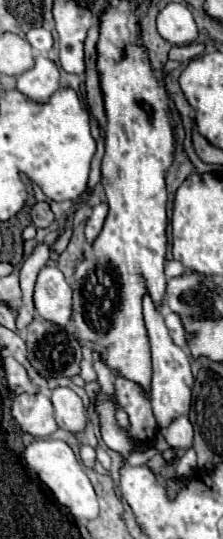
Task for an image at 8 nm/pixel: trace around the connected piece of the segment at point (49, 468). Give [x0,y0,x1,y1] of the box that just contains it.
[24,439,98,519]

